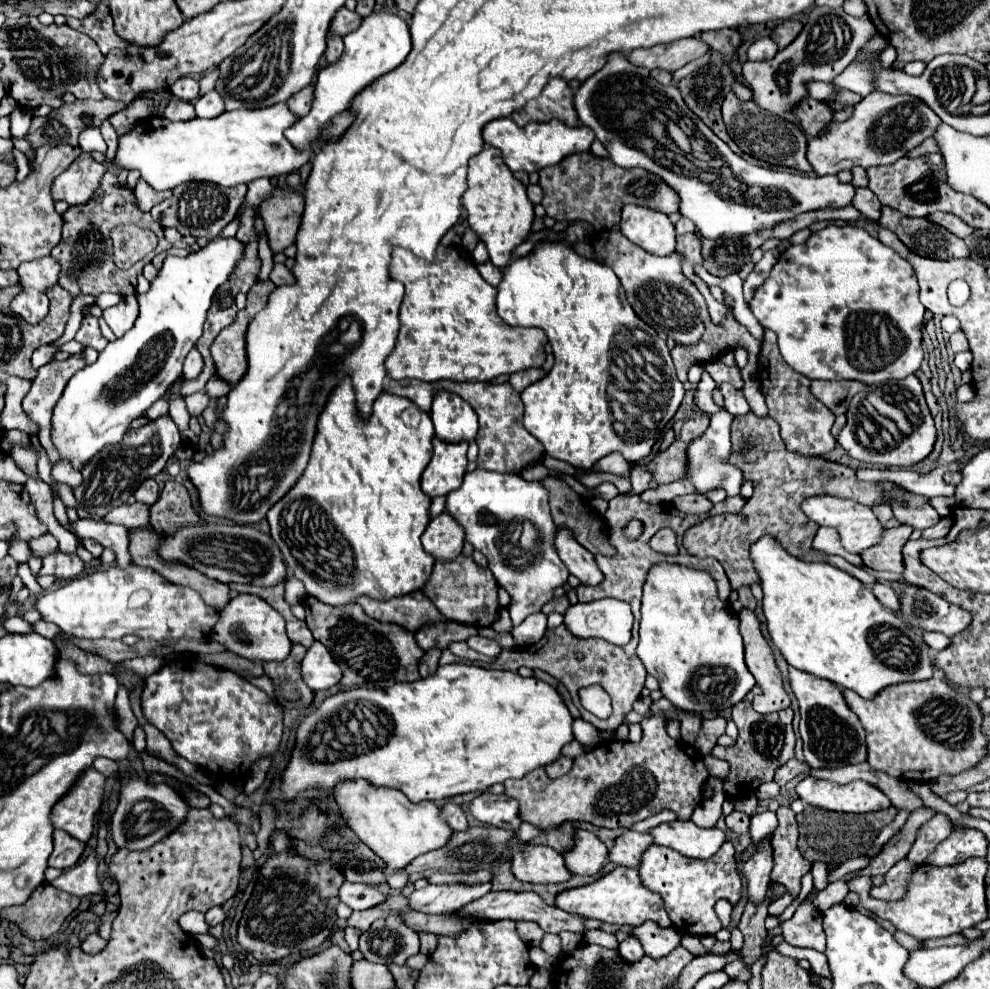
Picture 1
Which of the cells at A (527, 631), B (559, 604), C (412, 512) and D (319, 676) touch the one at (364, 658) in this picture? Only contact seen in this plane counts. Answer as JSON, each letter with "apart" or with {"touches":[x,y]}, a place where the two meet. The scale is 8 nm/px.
{"A":"apart","B":"apart","C":{"touches":[328,603]},"D":{"touches":[333,659]}}

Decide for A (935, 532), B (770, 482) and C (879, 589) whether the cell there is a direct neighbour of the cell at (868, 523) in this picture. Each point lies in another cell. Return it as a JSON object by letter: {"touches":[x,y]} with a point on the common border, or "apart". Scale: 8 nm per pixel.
{"A":"apart","B":{"touches":[834,496]},"C":"apart"}

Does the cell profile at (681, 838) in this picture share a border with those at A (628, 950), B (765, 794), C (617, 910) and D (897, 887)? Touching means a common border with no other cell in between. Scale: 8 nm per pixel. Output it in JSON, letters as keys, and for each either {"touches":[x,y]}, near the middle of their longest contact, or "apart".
{"A":"apart","B":"apart","C":"apart","D":"apart"}

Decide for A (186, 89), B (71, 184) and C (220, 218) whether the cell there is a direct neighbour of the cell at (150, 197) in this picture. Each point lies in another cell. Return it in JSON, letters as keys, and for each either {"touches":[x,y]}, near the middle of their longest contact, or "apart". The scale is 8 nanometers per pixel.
{"A":"apart","B":"apart","C":{"touches":[162,201]}}

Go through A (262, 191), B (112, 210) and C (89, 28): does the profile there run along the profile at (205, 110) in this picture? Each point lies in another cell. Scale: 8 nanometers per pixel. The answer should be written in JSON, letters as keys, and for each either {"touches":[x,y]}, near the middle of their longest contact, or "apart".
{"A":"apart","B":"apart","C":"apart"}

